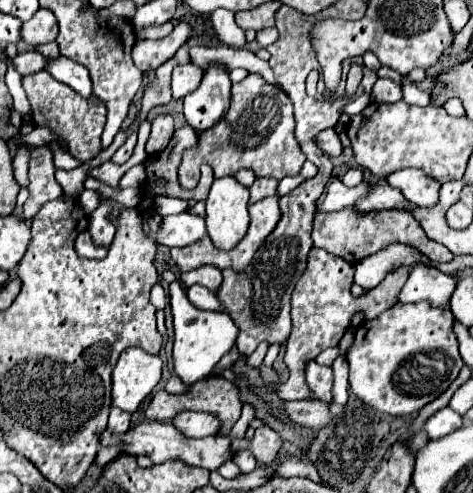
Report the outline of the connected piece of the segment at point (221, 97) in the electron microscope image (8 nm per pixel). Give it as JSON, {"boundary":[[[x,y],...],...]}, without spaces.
{"boundary":[[[213,65],[213,69],[205,69],[201,85],[193,93],[185,95],[183,101],[185,101],[185,119],[195,131],[205,131],[205,129],[213,127],[229,109],[229,101],[231,101],[229,71],[221,69],[219,65]]]}

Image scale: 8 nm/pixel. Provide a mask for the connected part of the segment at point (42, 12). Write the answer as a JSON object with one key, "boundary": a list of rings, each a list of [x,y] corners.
{"boundary":[[[39,9],[29,21],[21,25],[21,41],[29,45],[41,45],[55,41],[57,37],[57,19],[49,9]]]}

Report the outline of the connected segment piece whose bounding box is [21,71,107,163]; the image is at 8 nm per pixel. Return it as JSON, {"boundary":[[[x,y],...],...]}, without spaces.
{"boundary":[[[45,71],[23,77],[21,83],[31,103],[31,109],[35,109],[35,115],[43,115],[45,125],[69,143],[69,151],[75,159],[87,163],[101,153],[101,133],[105,127],[105,113],[107,113],[107,107],[101,99],[97,99],[95,95],[83,99],[79,93],[73,93],[71,87],[61,85]]]}

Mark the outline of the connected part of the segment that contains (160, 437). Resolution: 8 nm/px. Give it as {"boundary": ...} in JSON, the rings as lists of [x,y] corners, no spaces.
{"boundary":[[[243,405],[243,411],[241,411],[241,417],[239,421],[233,425],[233,429],[227,433],[227,435],[211,435],[211,437],[203,437],[203,439],[189,439],[185,437],[181,431],[175,429],[175,425],[171,423],[157,423],[157,421],[143,421],[135,427],[131,427],[125,435],[115,435],[111,433],[109,429],[101,431],[99,433],[99,443],[105,445],[105,447],[111,447],[111,445],[121,445],[121,453],[123,455],[133,455],[133,457],[139,457],[139,455],[145,455],[149,457],[153,463],[165,463],[165,461],[173,461],[173,459],[179,459],[179,461],[185,461],[185,465],[193,465],[193,467],[203,467],[207,471],[215,471],[219,469],[225,461],[229,461],[233,457],[233,451],[231,451],[231,443],[235,439],[241,439],[247,431],[247,423],[253,419],[253,407],[251,405]]]}

